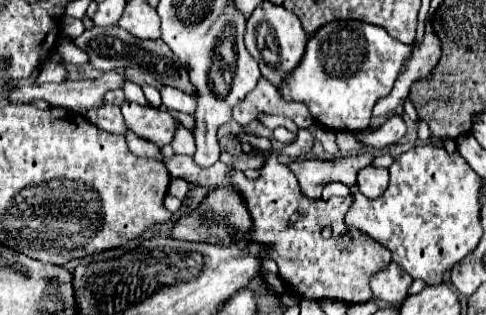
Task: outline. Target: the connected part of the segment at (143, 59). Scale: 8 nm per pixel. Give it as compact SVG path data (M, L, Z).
M92 27L92 31L90 29L84 31L84 35L74 39L74 43L88 53L90 65L94 69L100 69L100 71L138 69L142 73L152 75L154 79L158 79L164 85L172 85L172 87L182 89L184 93L194 95L194 87L190 85L186 69L182 69L182 65L178 65L178 59L174 57L174 53L170 53L170 49L166 47L166 43L162 39L138 39L138 37L132 37L128 31L124 31L122 27L110 27L110 29Z

